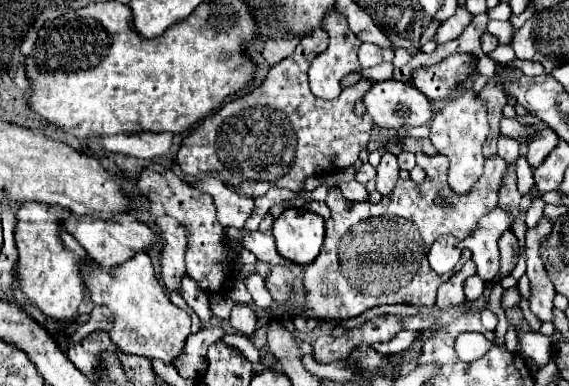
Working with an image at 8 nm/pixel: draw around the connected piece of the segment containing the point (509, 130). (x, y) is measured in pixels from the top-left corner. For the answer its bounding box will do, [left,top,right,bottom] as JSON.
[500,117,537,139]

